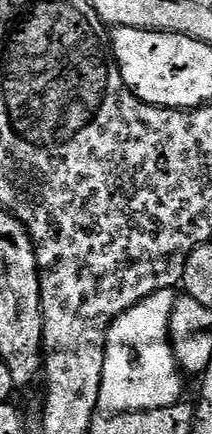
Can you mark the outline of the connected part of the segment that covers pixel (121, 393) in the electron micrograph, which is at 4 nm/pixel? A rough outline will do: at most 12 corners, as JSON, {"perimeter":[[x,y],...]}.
{"perimeter":[[174,290],[128,308],[106,333],[99,411],[183,397]]}

